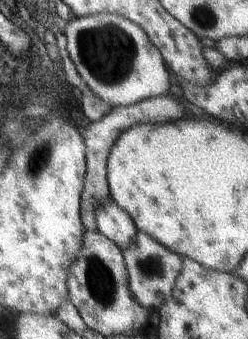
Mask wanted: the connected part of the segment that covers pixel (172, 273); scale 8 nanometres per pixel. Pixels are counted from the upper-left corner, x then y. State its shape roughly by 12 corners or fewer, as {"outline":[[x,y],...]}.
{"outline":[[140,230],[121,251],[128,291],[156,310],[182,257]]}

